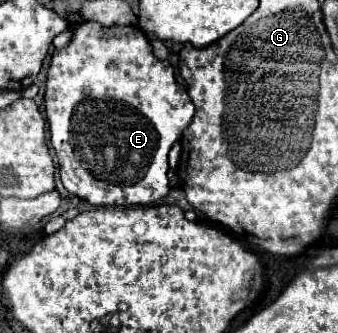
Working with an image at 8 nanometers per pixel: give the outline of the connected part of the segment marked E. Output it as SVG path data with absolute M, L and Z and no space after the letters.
M84 20L78 24L72 24L72 40L68 46L64 46L62 50L54 50L50 66L48 66L48 74L46 74L46 94L44 94L44 102L46 102L46 118L48 118L48 132L50 132L50 144L56 152L58 158L58 168L60 168L60 178L64 188L86 200L92 206L146 206L146 204L156 204L158 200L162 200L168 194L168 152L172 148L172 144L176 140L180 140L184 128L188 128L188 124L192 122L194 116L194 104L186 92L186 88L176 82L174 76L174 68L168 64L168 60L160 60L154 56L154 50L148 42L148 38L144 36L144 32L138 26L102 26L100 22L94 20Z

